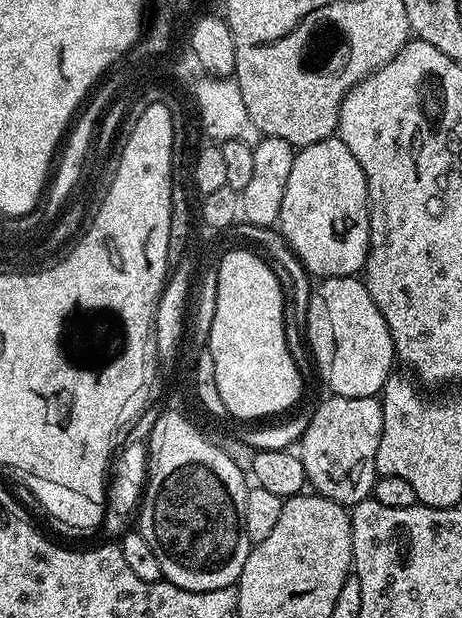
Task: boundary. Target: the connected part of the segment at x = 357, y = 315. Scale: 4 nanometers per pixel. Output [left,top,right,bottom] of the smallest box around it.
[306,275,397,397]

